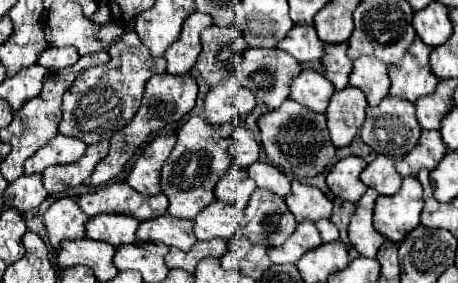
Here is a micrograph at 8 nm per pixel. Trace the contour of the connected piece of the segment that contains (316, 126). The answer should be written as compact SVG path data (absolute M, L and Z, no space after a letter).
M285 100L281 108L263 114L257 122L261 130L261 142L267 158L291 180L307 180L321 174L329 164L335 162L337 148L331 144L325 114L317 114L295 100Z

